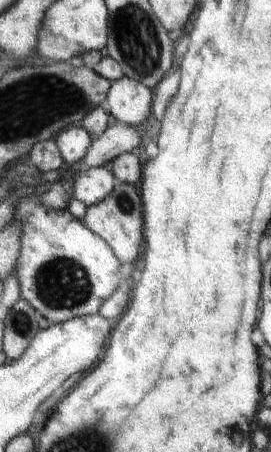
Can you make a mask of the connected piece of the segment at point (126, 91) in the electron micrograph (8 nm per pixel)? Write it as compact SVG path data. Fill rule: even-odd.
M123 76L112 82L104 107L121 123L138 125L152 111L152 91L146 85Z

